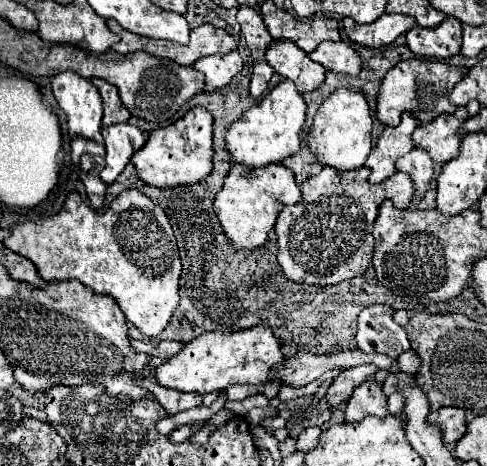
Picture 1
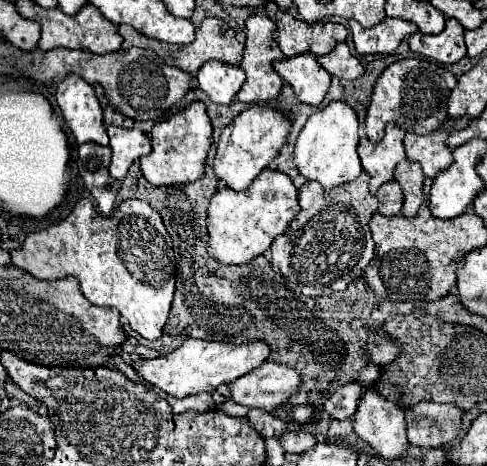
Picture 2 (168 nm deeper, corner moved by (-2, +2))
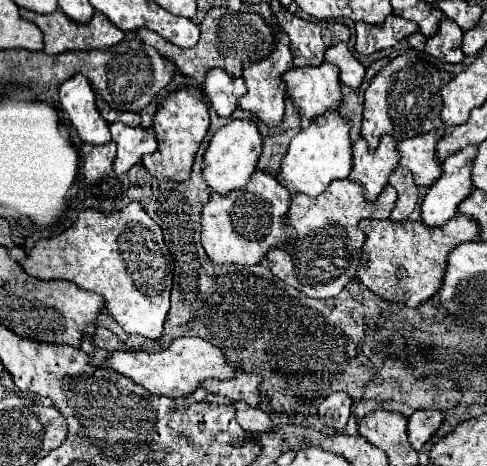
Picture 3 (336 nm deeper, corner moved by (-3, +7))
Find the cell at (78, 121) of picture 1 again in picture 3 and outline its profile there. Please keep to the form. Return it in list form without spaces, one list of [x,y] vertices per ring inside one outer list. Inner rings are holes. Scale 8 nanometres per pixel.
[[[75,75],[59,87],[61,109],[69,113],[73,127],[85,143],[109,143],[109,123],[95,107],[95,91],[85,75]]]

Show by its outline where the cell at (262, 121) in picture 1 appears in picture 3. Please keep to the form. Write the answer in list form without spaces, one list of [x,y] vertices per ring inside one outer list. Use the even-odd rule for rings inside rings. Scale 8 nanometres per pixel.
[[[231,119],[225,127],[217,129],[203,157],[203,177],[209,189],[217,193],[229,193],[233,189],[245,187],[245,183],[249,181],[251,173],[257,167],[261,151],[263,151],[263,141],[257,129],[257,121]]]

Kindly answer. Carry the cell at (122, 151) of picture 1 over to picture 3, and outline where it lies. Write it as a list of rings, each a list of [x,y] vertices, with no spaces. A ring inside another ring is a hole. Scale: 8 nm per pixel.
[[[111,123],[111,137],[117,143],[117,157],[113,163],[115,173],[127,173],[143,155],[157,149],[157,141],[151,129],[129,127],[125,123]]]

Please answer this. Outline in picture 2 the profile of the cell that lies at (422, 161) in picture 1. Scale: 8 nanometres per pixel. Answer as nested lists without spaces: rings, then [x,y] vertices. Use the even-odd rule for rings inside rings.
[[[402,160],[394,168],[394,180],[402,186],[404,192],[404,206],[402,216],[416,216],[418,206],[422,204],[422,186],[424,186],[424,174],[420,174],[420,166],[414,162]]]

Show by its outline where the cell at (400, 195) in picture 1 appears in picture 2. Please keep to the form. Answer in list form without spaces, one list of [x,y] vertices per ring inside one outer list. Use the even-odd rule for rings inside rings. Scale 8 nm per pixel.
[[[362,172],[356,180],[332,190],[320,190],[316,182],[306,182],[302,186],[298,194],[300,214],[280,238],[274,238],[270,246],[270,264],[276,274],[298,284],[304,296],[332,294],[348,286],[348,282],[362,278],[374,254],[374,240],[368,228],[370,218],[376,208],[384,216],[400,214],[404,202],[400,186],[396,186],[394,180],[386,182],[380,186],[380,192],[372,196],[368,180],[368,174]]]

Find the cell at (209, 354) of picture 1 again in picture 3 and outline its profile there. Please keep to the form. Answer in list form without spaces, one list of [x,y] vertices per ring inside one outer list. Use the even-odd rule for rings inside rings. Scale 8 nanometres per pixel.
[[[199,337],[175,339],[167,349],[157,351],[157,353],[115,351],[103,363],[103,367],[111,367],[113,371],[133,379],[135,383],[143,385],[149,393],[165,395],[165,397],[173,397],[173,399],[191,395],[205,379],[229,379],[241,371],[241,367],[237,363],[227,361],[227,357],[221,349],[217,349],[213,343],[199,339]]]

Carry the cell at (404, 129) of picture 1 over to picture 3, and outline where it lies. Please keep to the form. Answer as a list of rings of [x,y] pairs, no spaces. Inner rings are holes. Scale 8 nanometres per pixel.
[[[361,137],[353,145],[353,171],[349,179],[363,183],[365,199],[375,201],[381,189],[387,185],[389,173],[399,165],[401,153],[397,153],[395,137],[381,137],[375,151],[367,149],[367,141]]]

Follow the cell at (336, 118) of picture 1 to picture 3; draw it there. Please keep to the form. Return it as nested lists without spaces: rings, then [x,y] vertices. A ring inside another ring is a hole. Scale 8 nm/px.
[[[327,111],[323,117],[313,119],[289,143],[289,149],[283,157],[281,173],[277,175],[281,185],[285,185],[293,195],[305,193],[309,197],[317,197],[333,179],[349,177],[353,169],[353,143],[349,131],[351,127],[341,119],[337,111]]]

